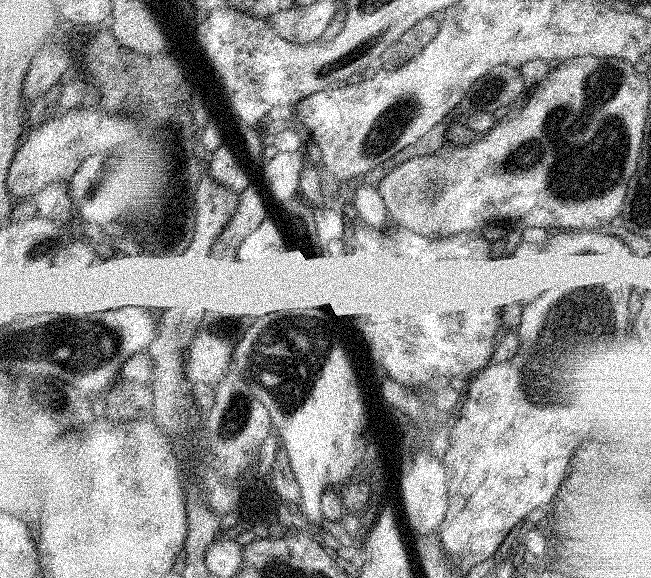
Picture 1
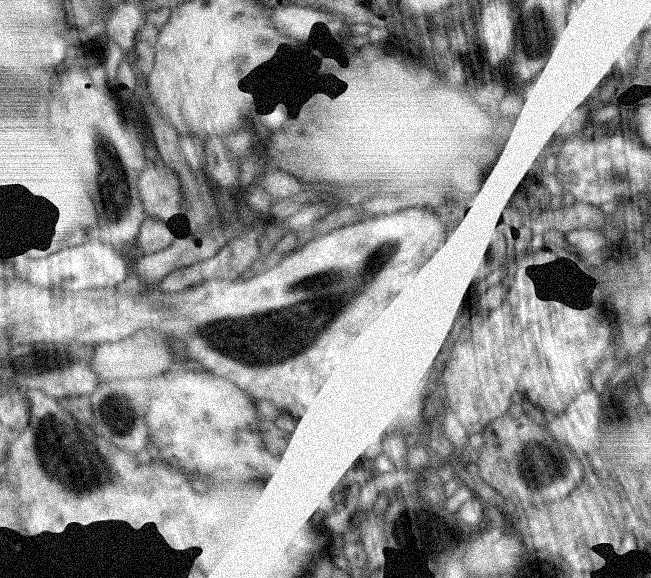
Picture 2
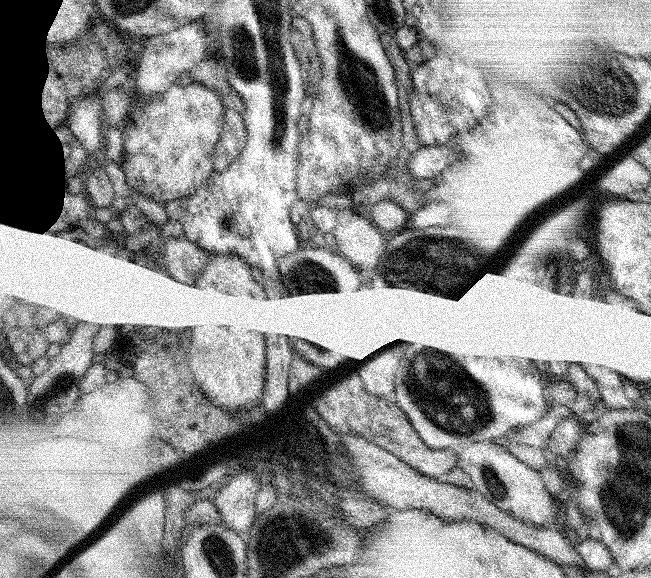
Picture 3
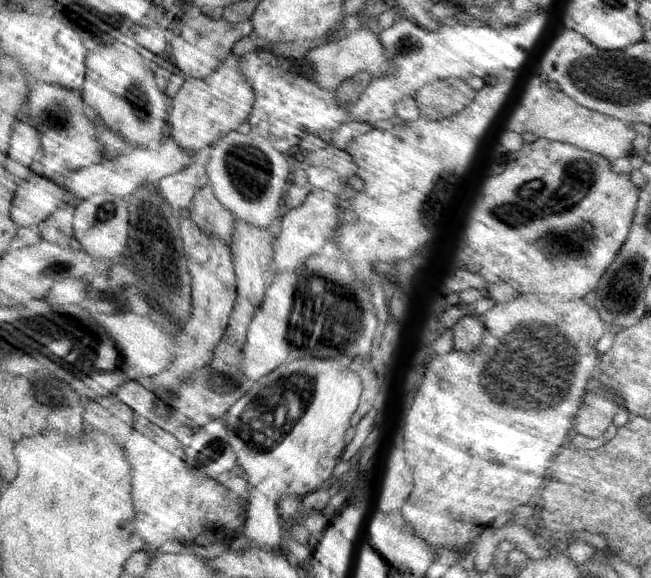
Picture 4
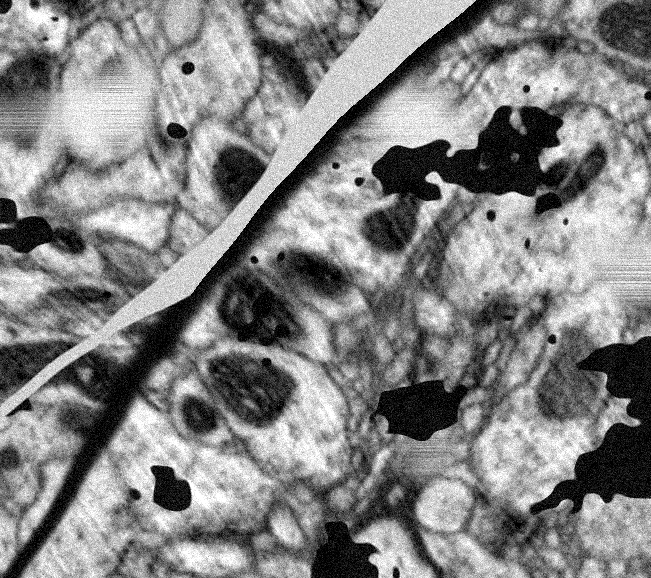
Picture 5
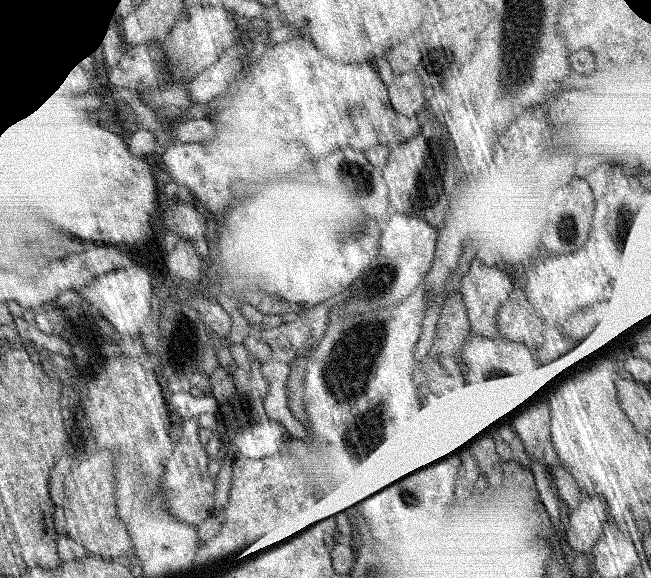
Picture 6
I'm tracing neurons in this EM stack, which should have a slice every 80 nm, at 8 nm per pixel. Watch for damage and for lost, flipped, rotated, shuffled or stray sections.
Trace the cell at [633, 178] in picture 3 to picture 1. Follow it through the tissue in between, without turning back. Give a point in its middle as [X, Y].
[423, 498]

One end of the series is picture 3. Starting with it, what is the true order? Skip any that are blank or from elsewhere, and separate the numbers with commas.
3, 1, 4, 5, 6, 2

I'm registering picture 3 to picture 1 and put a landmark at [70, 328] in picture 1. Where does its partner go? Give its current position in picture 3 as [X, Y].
[271, 536]

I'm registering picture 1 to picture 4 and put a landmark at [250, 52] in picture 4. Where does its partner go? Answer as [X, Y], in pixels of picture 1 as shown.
[217, 17]

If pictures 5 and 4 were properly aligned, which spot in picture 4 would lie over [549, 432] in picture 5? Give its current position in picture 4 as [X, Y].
[497, 414]

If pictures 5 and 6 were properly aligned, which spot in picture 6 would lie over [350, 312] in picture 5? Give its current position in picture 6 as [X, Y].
[325, 363]

